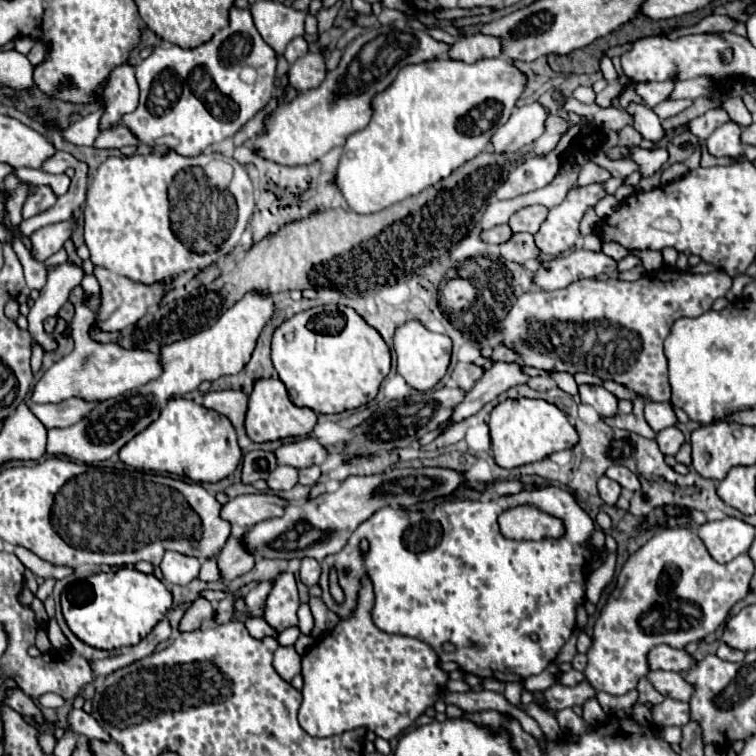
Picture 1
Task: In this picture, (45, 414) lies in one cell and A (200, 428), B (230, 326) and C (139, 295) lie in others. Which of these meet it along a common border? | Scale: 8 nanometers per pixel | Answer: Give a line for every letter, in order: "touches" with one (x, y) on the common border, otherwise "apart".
A: apart
B: touches (78, 421)
C: apart

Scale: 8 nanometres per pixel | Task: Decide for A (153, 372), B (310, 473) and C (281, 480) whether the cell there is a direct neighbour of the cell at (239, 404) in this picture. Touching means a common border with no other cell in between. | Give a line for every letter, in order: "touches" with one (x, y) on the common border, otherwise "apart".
A: apart
B: apart
C: apart

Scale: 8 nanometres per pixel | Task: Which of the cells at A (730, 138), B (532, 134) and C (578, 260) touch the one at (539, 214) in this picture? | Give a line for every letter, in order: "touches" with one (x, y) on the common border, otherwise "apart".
A: apart
B: apart
C: apart

